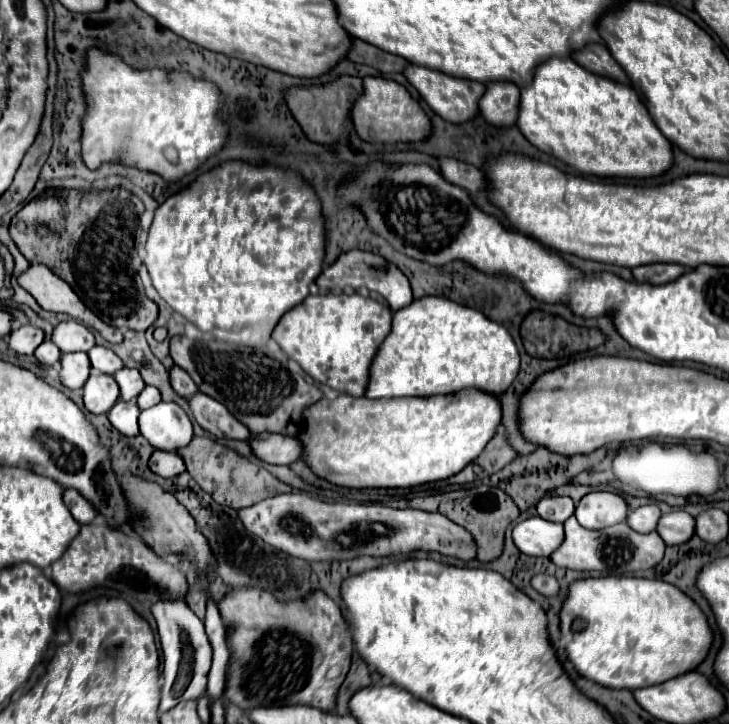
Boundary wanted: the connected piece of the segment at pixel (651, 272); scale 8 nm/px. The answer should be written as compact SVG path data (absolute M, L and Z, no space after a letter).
M655 263L655 265L641 265L631 269L633 279L639 283L649 283L649 285L665 285L669 281L679 279L687 269L681 265L673 263Z

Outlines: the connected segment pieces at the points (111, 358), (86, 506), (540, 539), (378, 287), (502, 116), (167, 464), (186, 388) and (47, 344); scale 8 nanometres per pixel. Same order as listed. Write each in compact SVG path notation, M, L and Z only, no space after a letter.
M95 345L87 355L91 359L93 369L97 369L97 371L101 371L105 375L115 375L119 369L123 369L123 361L107 347Z
M65 489L63 501L65 501L65 505L69 507L71 515L75 517L75 521L81 523L81 525L91 523L91 521L97 517L97 511L93 509L93 505L91 505L87 499L83 499L83 495L77 493L75 489Z
M529 517L515 525L513 541L521 553L531 557L549 557L563 543L563 525L555 525L549 521Z
M359 249L343 253L333 265L323 269L321 275L317 277L317 285L319 285L319 289L333 289L333 287L339 287L339 289L343 289L343 287L359 289L359 287L367 287L369 291L375 291L375 293L383 295L383 299L389 303L389 307L393 311L401 309L401 307L405 307L405 305L409 305L413 301L407 277L393 263L385 261L383 257L379 257L375 253L359 251Z
M487 83L487 91L479 101L481 115L497 127L513 127L519 117L519 87L513 83Z
M155 451L151 455L149 467L151 467L153 473L157 473L157 475L161 475L165 479L177 477L177 475L181 475L185 471L183 459L173 451Z
M173 365L169 369L169 381L171 381L171 387L181 395L181 397L189 397L197 391L197 385L191 381L191 377L177 365Z
M43 341L37 349L35 349L35 357L39 363L43 365L55 365L61 359L61 351L57 349L55 343L51 341Z

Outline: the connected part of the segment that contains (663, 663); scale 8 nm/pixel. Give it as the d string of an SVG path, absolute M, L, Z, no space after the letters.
M597 577L573 581L561 609L567 657L587 679L611 689L643 689L695 671L707 657L713 631L699 605L659 579Z

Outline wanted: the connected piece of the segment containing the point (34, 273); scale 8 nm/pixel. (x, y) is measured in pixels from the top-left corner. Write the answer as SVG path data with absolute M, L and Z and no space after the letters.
M41 263L29 265L29 269L17 277L17 283L29 291L43 309L53 313L67 313L73 319L83 321L87 327L99 331L101 337L105 337L109 343L119 343L123 339L123 333L117 327L103 323L93 311L89 311L75 295L75 291L49 267Z

